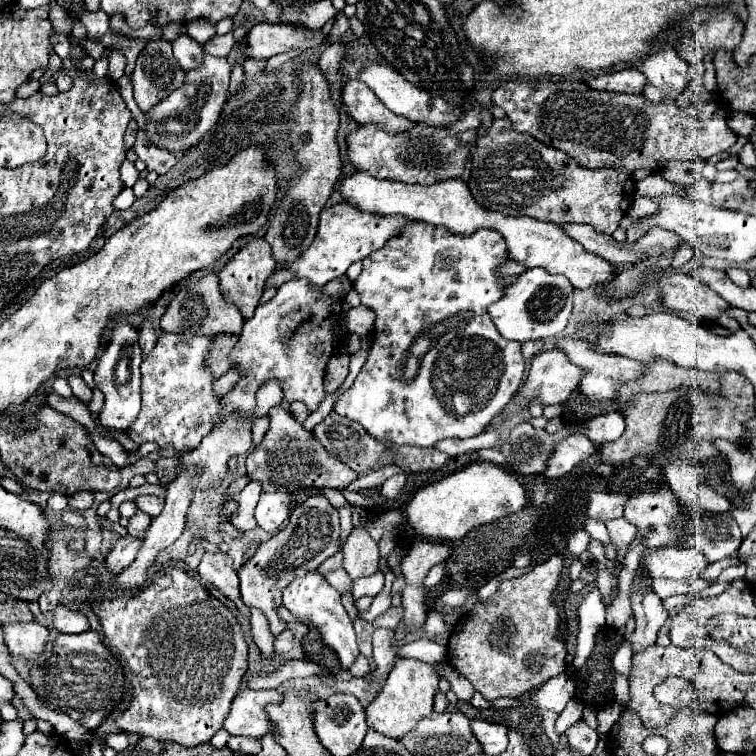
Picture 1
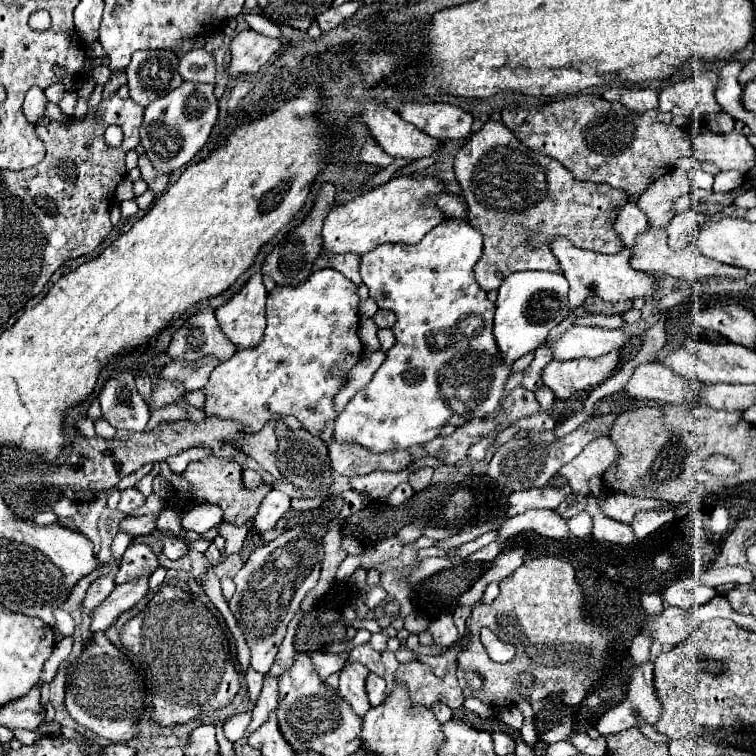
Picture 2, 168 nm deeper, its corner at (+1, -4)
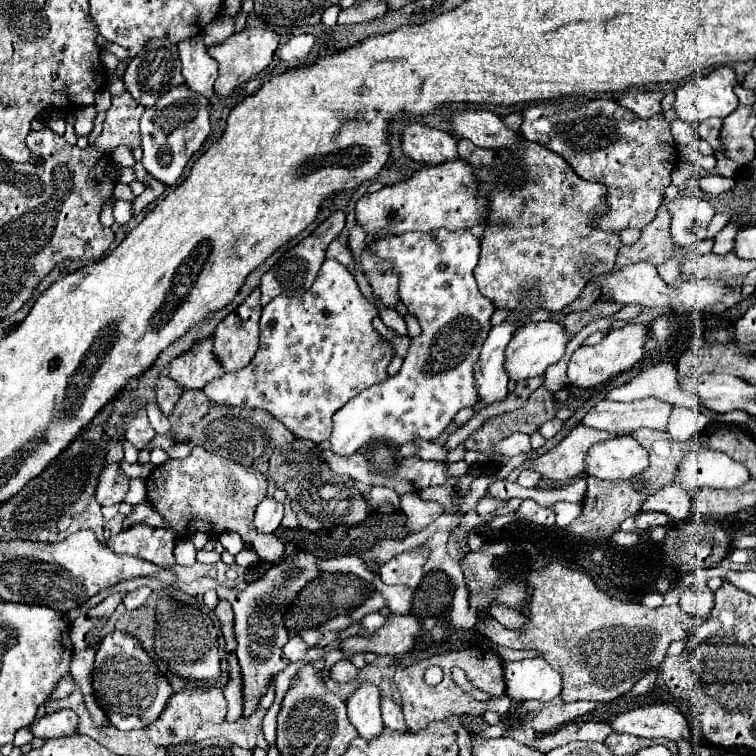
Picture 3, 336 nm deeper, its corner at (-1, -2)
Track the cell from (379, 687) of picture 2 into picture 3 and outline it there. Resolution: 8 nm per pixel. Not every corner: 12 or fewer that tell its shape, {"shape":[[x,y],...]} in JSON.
{"shape":[[380,696],[384,724],[392,730],[408,730],[400,706]]}

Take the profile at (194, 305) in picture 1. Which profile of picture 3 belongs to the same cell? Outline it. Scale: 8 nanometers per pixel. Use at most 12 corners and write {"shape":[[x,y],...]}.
{"shape":[[214,336],[170,362],[170,378],[202,390],[224,368]]}

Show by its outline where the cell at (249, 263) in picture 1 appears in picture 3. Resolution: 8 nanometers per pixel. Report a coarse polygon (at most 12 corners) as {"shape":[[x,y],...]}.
{"shape":[[260,288],[216,326],[226,372],[244,368],[260,342]]}

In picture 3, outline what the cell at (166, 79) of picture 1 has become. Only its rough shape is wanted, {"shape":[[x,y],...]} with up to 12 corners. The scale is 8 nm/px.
{"shape":[[152,40],[122,80],[142,106],[184,84],[176,44]]}

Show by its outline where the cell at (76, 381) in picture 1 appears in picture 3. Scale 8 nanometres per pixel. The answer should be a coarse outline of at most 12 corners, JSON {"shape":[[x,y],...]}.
{"shape":[[120,462],[100,472],[96,500],[114,506],[124,500],[130,478],[120,472]]}

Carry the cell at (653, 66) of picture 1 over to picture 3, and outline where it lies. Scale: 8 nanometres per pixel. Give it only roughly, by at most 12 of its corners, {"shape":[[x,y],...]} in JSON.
{"shape":[[734,70],[682,84],[672,108],[692,124],[738,106]]}

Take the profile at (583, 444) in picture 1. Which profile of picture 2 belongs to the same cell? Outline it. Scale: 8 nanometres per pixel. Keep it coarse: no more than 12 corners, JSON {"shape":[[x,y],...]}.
{"shape":[[608,436],[588,444],[560,468],[576,494],[588,494],[588,480],[620,460]]}

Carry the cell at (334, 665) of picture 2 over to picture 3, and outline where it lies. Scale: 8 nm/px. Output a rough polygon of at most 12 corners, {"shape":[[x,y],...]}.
{"shape":[[340,660],[330,668],[330,678],[348,682],[358,674],[350,660]]}

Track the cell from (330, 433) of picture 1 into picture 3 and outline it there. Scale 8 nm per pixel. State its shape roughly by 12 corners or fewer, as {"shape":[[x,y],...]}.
{"shape":[[414,440],[422,460],[446,460],[442,444]]}

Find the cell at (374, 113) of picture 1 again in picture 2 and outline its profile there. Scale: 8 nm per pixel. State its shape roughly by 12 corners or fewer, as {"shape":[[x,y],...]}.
{"shape":[[386,104],[362,120],[392,158],[420,160],[442,146]]}

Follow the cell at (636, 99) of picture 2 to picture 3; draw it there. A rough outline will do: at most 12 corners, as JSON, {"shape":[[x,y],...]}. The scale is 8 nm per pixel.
{"shape":[[662,92],[624,94],[618,102],[640,118],[660,112]]}

